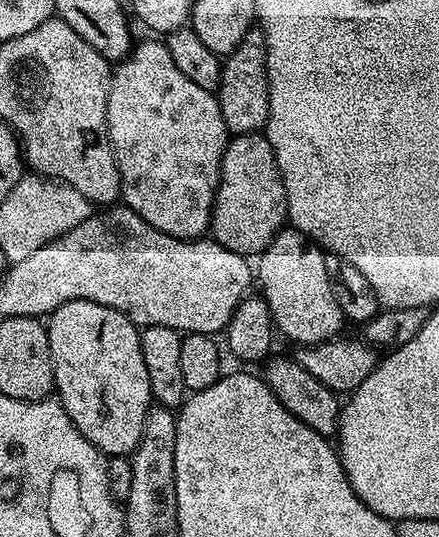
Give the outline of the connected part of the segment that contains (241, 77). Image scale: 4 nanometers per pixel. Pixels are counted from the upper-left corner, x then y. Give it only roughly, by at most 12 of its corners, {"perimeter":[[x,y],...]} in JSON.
{"perimeter":[[250,28],[223,60],[217,89],[228,133],[269,114],[267,47]]}

